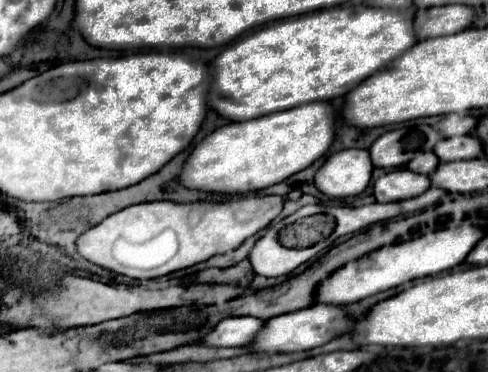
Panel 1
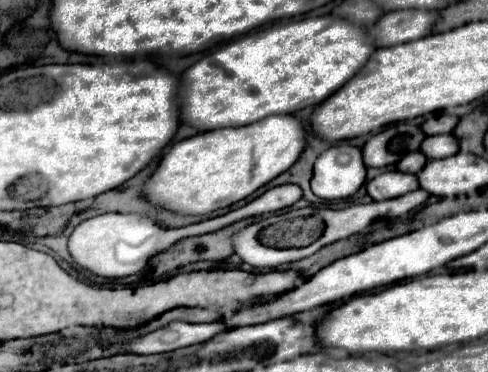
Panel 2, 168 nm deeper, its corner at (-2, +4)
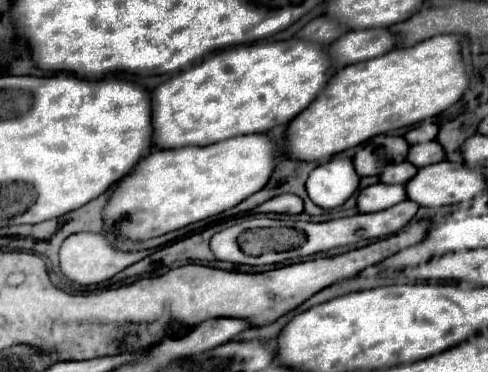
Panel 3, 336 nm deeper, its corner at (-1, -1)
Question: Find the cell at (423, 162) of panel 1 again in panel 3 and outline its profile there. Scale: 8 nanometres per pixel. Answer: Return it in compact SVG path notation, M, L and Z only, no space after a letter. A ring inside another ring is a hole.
M403 161L403 163L393 163L393 165L385 167L385 171L381 173L381 181L405 185L409 179L413 179L413 175L417 175L417 167L413 167L413 163L409 163L409 161Z

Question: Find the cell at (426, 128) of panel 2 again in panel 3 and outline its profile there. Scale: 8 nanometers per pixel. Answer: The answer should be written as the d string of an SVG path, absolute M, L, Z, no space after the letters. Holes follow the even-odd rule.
M427 119L427 121L419 123L417 127L413 127L413 129L405 135L405 139L407 139L411 145L417 145L417 143L425 143L425 141L437 139L437 133L439 133L439 127L437 127L431 119Z

